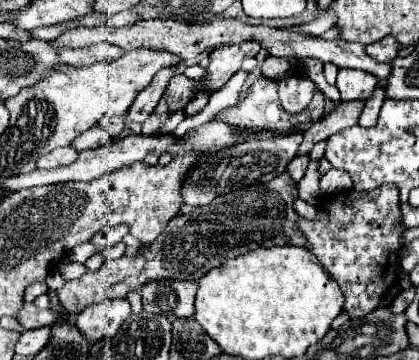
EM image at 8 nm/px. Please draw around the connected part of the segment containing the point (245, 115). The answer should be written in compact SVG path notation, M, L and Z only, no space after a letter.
M261 78L261 80L257 80L249 88L249 92L247 92L247 96L245 96L245 100L241 104L219 112L215 118L217 120L225 120L229 124L235 124L235 126L239 126L239 128L243 128L247 132L259 132L259 130L287 132L293 126L303 126L303 124L311 124L311 122L319 120L321 114L323 114L323 98L325 96L321 92L315 92L315 96L313 96L313 100L311 100L311 104L309 104L309 108L305 112L301 112L301 114L289 114L289 112L283 110L281 102L277 98L277 82L269 80L269 78Z

